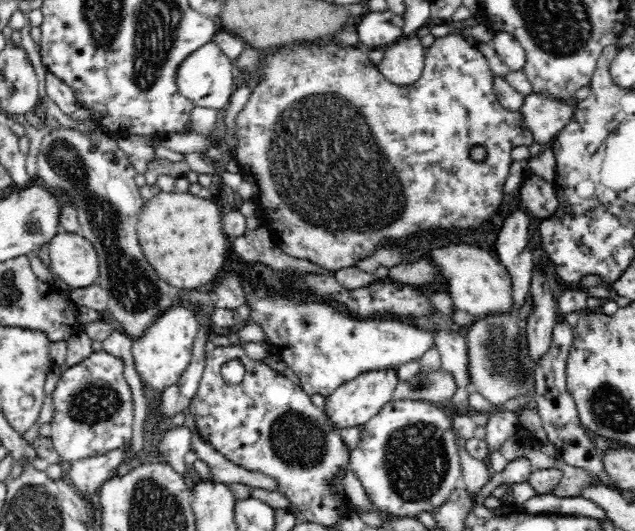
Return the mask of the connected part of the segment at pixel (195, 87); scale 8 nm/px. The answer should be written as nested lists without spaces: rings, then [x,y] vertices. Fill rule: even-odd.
[[[213,40],[191,52],[184,61],[178,65],[176,84],[178,92],[189,98],[194,106],[213,108],[214,110],[226,109],[229,106],[230,96],[235,91],[236,80],[232,74],[232,59]]]

